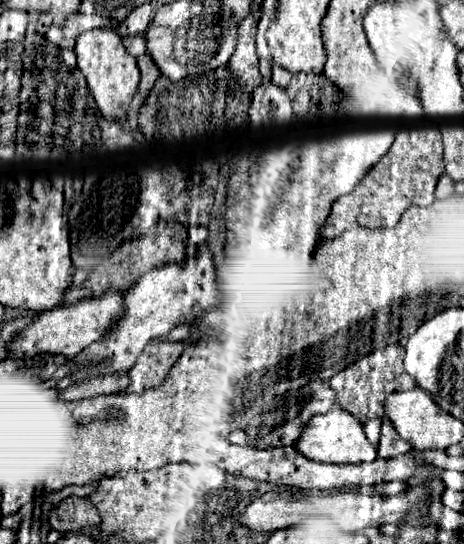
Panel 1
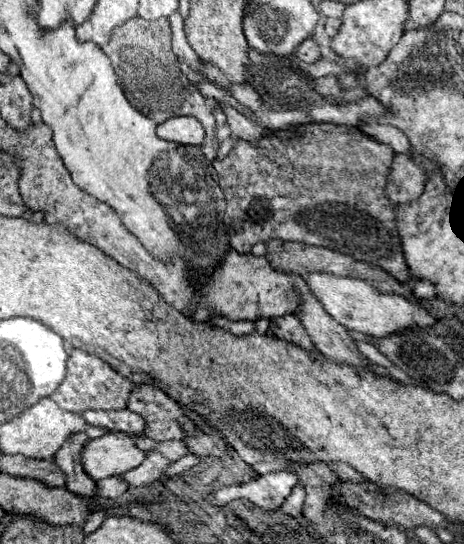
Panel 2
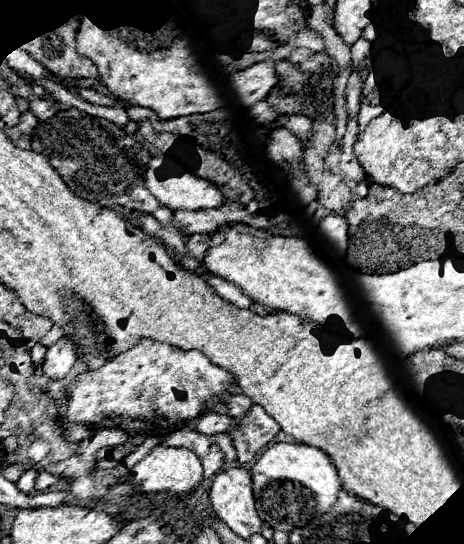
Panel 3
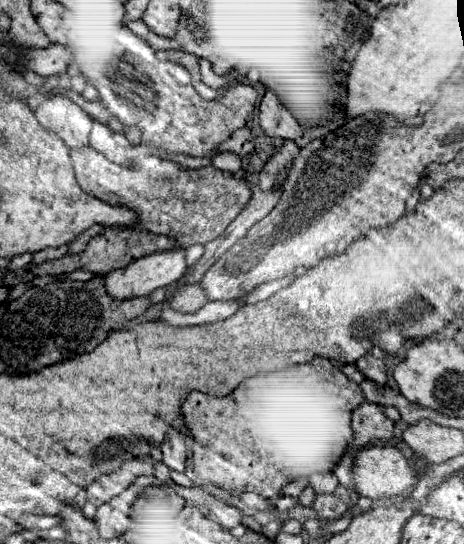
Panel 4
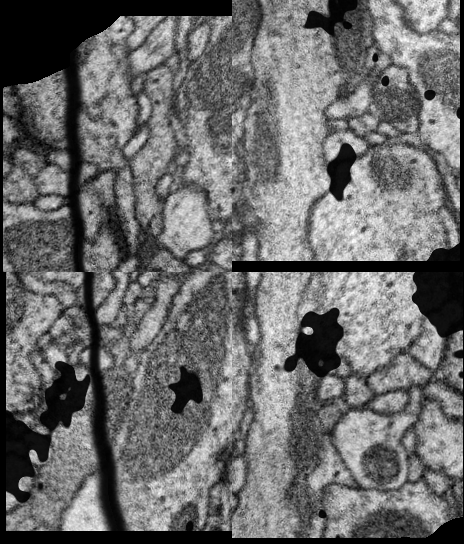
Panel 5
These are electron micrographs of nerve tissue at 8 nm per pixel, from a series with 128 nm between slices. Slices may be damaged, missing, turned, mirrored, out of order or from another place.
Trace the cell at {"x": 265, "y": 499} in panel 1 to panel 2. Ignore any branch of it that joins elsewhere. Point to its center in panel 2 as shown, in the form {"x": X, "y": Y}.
{"x": 16, "y": 496}

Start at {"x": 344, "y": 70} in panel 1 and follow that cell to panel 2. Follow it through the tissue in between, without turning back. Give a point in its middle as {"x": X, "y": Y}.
{"x": 118, "y": 1}

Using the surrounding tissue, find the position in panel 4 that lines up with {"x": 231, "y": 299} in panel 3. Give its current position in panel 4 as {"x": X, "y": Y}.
{"x": 245, "y": 312}

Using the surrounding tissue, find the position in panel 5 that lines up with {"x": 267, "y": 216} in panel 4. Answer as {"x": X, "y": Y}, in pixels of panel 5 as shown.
{"x": 183, "y": 296}

